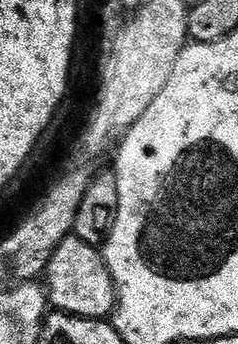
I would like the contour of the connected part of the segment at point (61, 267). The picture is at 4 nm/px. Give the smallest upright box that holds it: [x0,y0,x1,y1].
[44,236,116,319]

